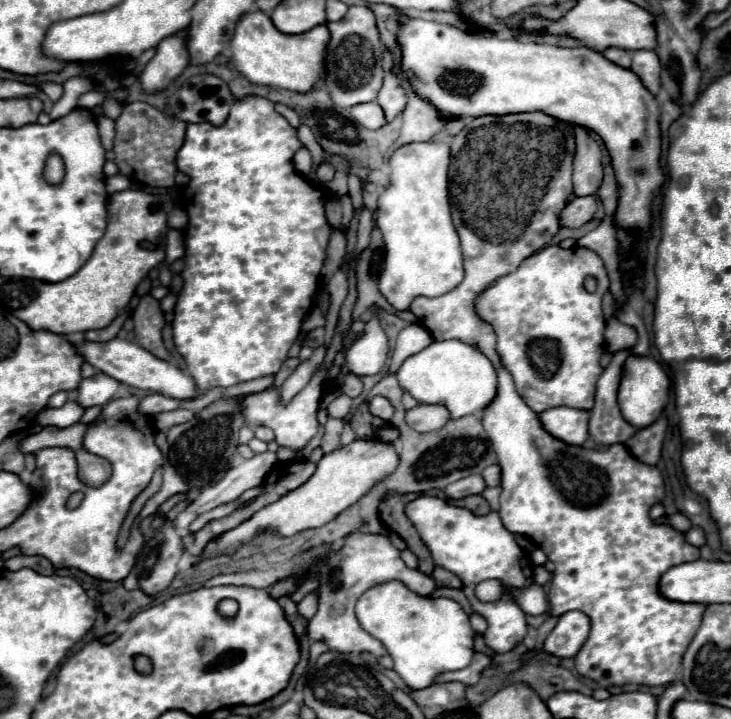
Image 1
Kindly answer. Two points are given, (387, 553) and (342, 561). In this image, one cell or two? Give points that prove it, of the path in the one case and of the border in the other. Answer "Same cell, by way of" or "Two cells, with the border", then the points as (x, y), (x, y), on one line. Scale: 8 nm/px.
Same cell, by way of (364, 557)

